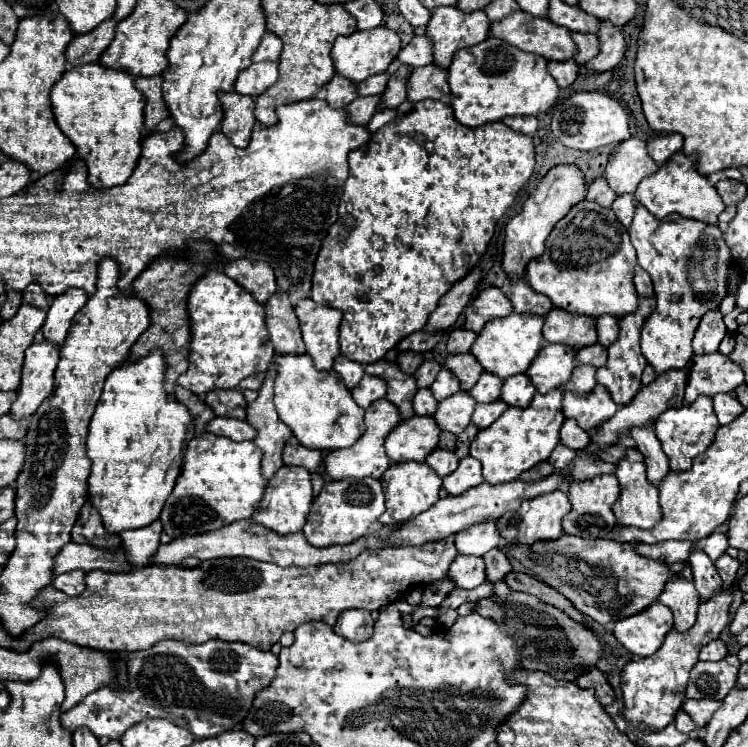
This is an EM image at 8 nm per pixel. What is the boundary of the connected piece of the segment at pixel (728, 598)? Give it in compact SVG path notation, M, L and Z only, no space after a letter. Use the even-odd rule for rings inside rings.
M724 588L722 592L714 594L708 602L704 602L698 608L698 620L688 634L680 634L676 630L670 630L660 650L648 658L640 658L638 662L628 662L620 672L620 688L622 688L622 700L624 700L624 718L632 726L638 726L642 730L660 730L668 726L674 720L674 714L680 710L682 700L686 698L684 690L688 684L688 674L692 666L698 662L698 652L704 644L716 640L720 632L728 624L728 610L732 604L732 588Z

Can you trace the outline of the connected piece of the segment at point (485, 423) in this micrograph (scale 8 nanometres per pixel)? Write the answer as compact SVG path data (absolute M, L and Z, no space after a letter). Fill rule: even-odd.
M496 400L496 402L490 402L490 404L478 404L474 414L472 414L472 422L476 428L488 428L494 420L498 420L498 416L506 410L508 406L502 402L502 400Z

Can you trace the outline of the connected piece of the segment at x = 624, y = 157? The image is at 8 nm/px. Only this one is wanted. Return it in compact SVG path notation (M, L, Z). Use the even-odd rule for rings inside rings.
M630 138L618 144L618 148L612 152L604 176L616 194L632 194L640 180L652 176L656 170L658 164L648 156L646 142Z

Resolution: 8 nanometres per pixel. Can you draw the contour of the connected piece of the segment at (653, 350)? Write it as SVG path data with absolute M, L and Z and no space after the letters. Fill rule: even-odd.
M636 206L630 226L630 242L636 248L638 264L652 276L656 310L644 320L640 332L642 354L660 376L668 370L682 370L692 360L692 336L698 322L710 310L718 310L726 292L726 276L730 264L730 248L718 226L686 220L678 214L664 220L654 218L644 206Z

